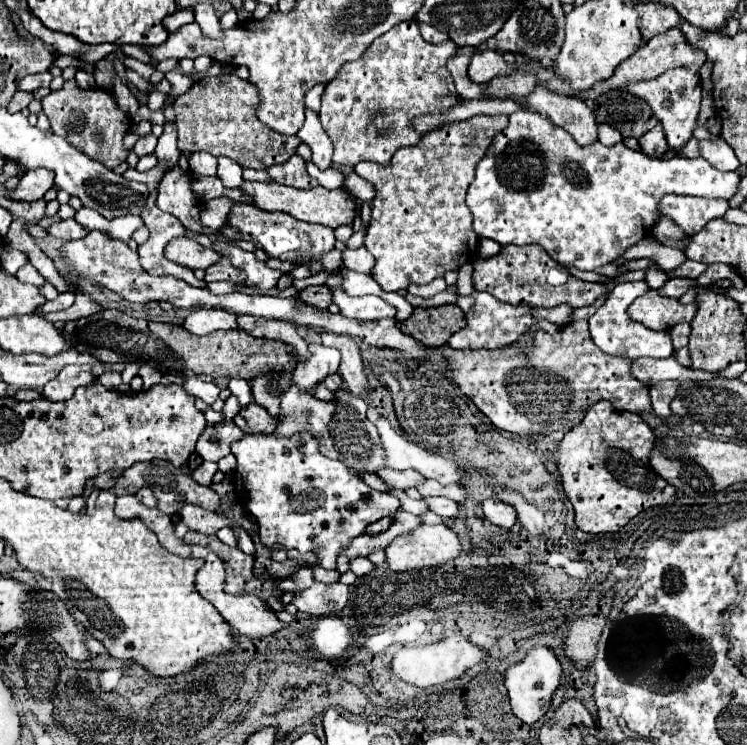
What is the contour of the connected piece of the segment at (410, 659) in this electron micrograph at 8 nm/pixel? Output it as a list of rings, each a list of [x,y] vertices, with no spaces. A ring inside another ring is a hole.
[[[451,635],[439,643],[423,645],[423,647],[407,647],[403,649],[391,663],[391,669],[397,677],[403,681],[415,685],[415,687],[433,687],[433,685],[443,685],[447,681],[459,679],[465,675],[471,667],[481,663],[485,659],[485,651],[477,645],[473,645],[467,637],[463,635]]]

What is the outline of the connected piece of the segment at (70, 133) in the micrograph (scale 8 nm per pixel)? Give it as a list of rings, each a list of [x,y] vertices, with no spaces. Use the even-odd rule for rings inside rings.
[[[75,79],[65,81],[65,85],[59,91],[51,91],[47,97],[41,99],[43,113],[49,117],[51,129],[55,135],[69,141],[73,147],[81,149],[85,155],[101,161],[105,167],[115,169],[119,163],[123,163],[129,155],[129,151],[123,147],[123,137],[127,135],[131,123],[127,113],[123,113],[113,95],[103,89],[81,89]],[[95,133],[103,135],[103,143],[97,143]]]

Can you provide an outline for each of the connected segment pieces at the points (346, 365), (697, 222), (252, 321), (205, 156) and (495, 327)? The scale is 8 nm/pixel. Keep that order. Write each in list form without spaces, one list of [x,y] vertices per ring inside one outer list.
[[[323,333],[323,345],[341,351],[339,375],[347,383],[347,389],[357,397],[367,397],[373,391],[373,387],[367,381],[365,365],[359,355],[359,345],[351,337],[335,335],[335,333]]]
[[[665,195],[659,203],[659,215],[655,219],[655,223],[659,223],[661,217],[671,219],[677,227],[681,227],[685,231],[685,235],[693,237],[695,233],[699,233],[711,219],[723,217],[725,211],[729,209],[729,203],[725,199],[703,199],[703,197],[689,197],[689,195]]]
[[[239,315],[239,327],[253,337],[277,339],[277,341],[291,345],[295,349],[297,357],[301,357],[301,359],[309,357],[307,341],[297,333],[295,325],[289,321],[265,319],[265,317],[255,317],[255,315]]]
[[[193,153],[189,157],[189,169],[195,175],[215,175],[217,171],[217,157],[213,157],[211,153]]]
[[[473,291],[473,305],[471,309],[465,313],[467,325],[465,329],[457,331],[453,335],[453,343],[449,343],[453,349],[499,349],[499,347],[507,347],[517,343],[517,339],[527,333],[537,319],[531,315],[531,307],[529,305],[509,305],[509,303],[501,303],[499,299],[493,299],[489,293],[479,293]]]

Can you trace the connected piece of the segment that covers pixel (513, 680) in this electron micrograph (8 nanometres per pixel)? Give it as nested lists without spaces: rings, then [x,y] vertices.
[[[539,645],[539,647],[531,649],[523,657],[521,663],[511,665],[505,675],[505,685],[509,689],[509,701],[511,701],[513,715],[527,725],[537,723],[551,707],[551,699],[559,687],[559,677],[561,677],[561,665],[549,647]]]

